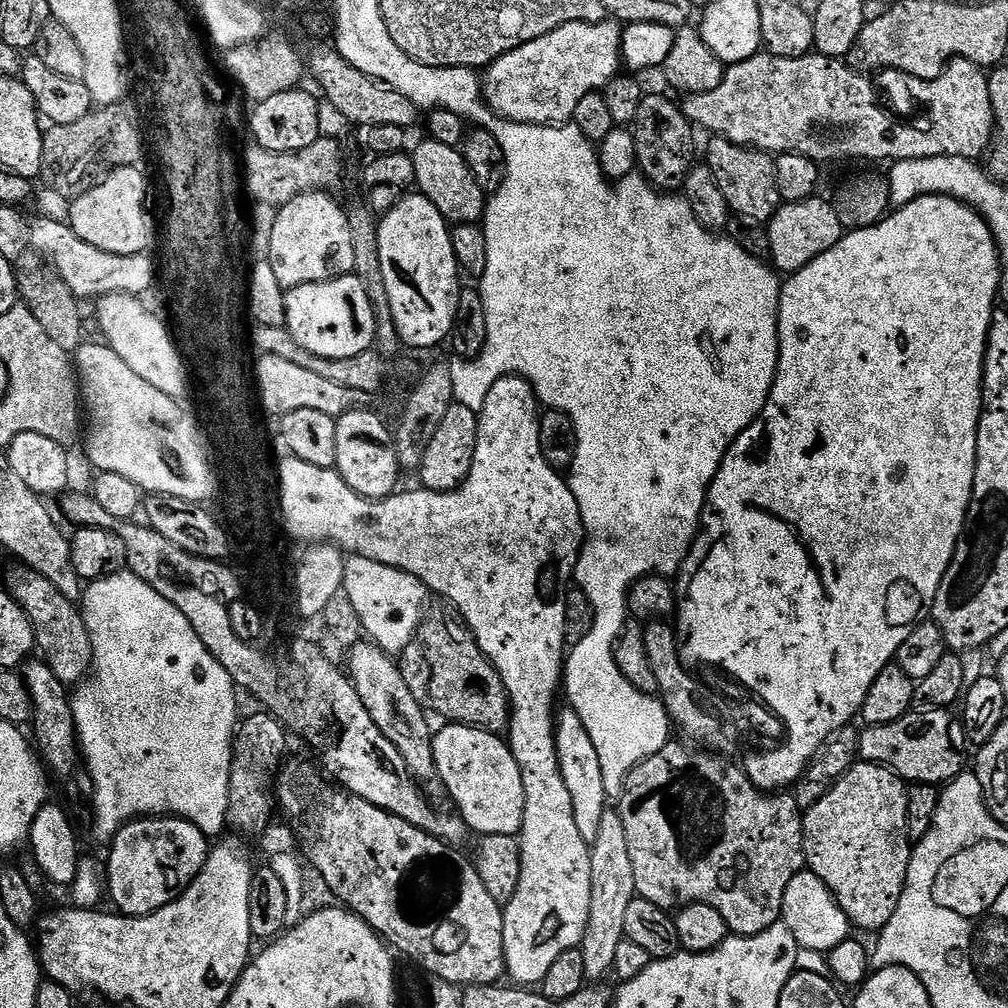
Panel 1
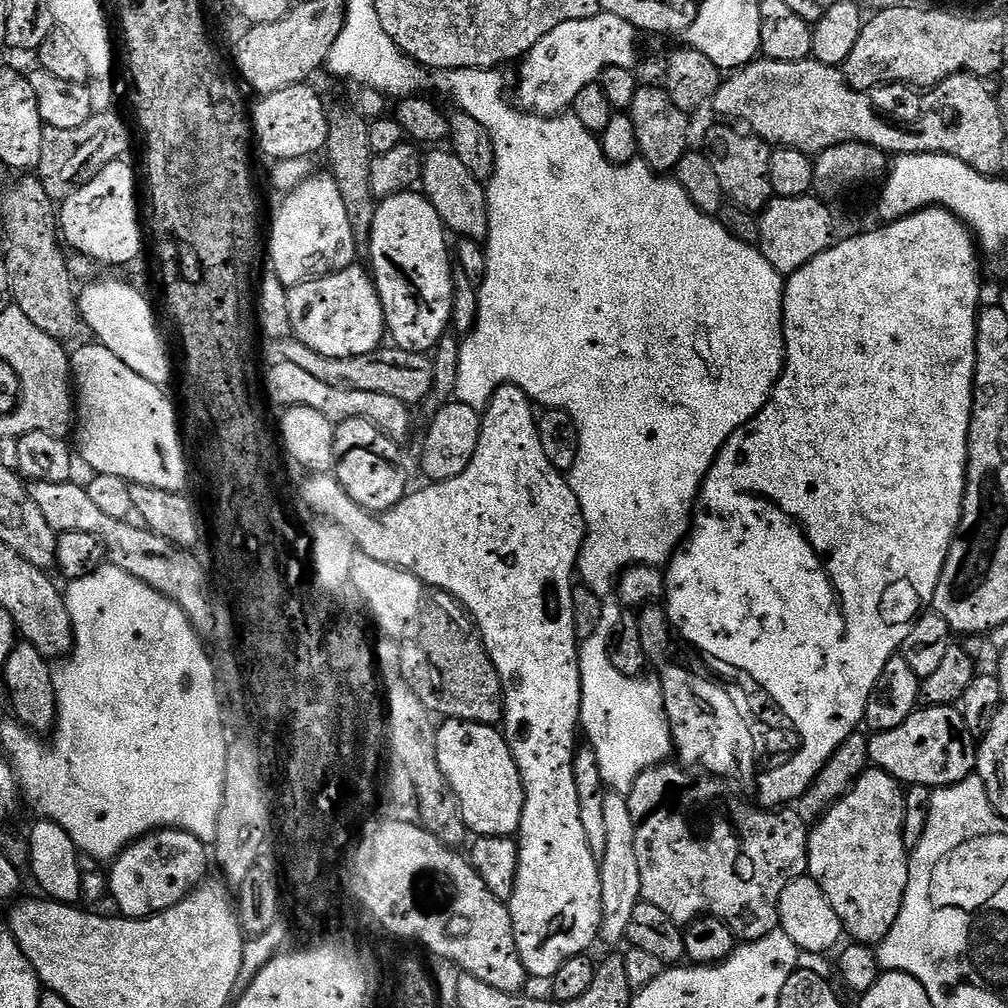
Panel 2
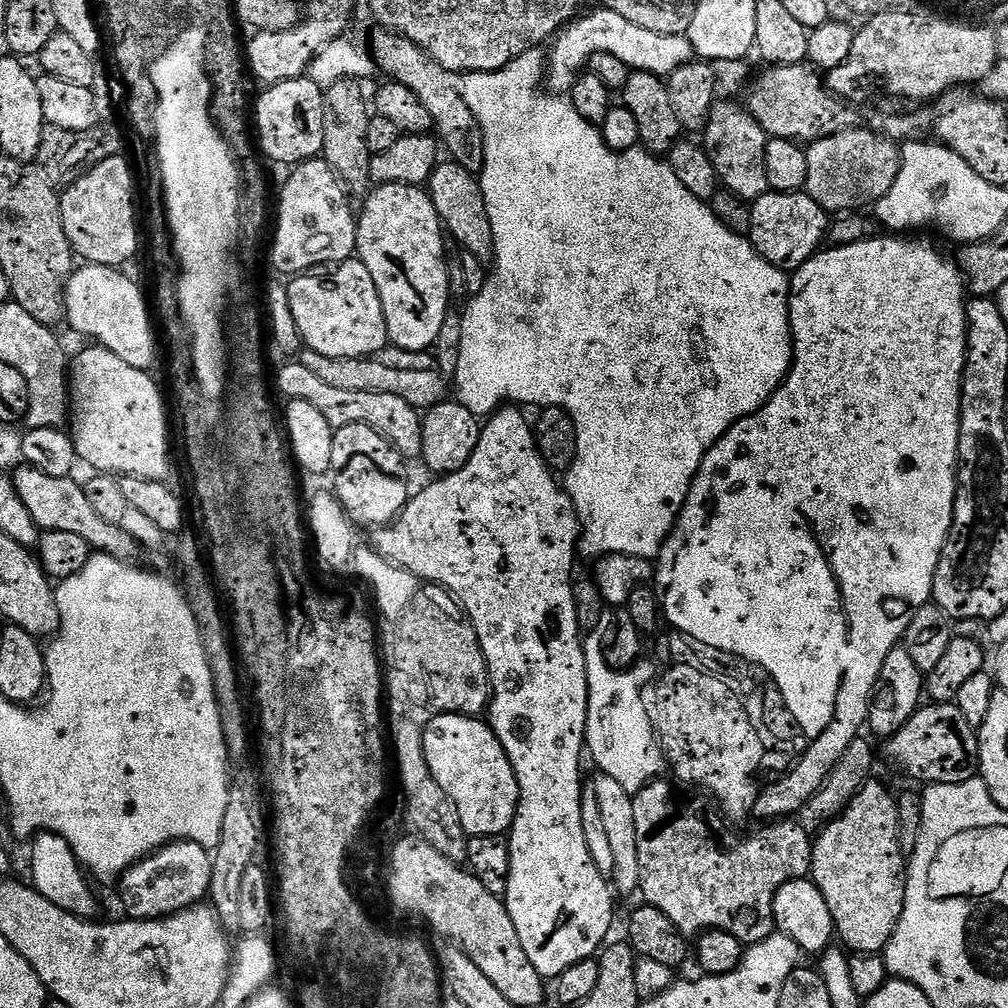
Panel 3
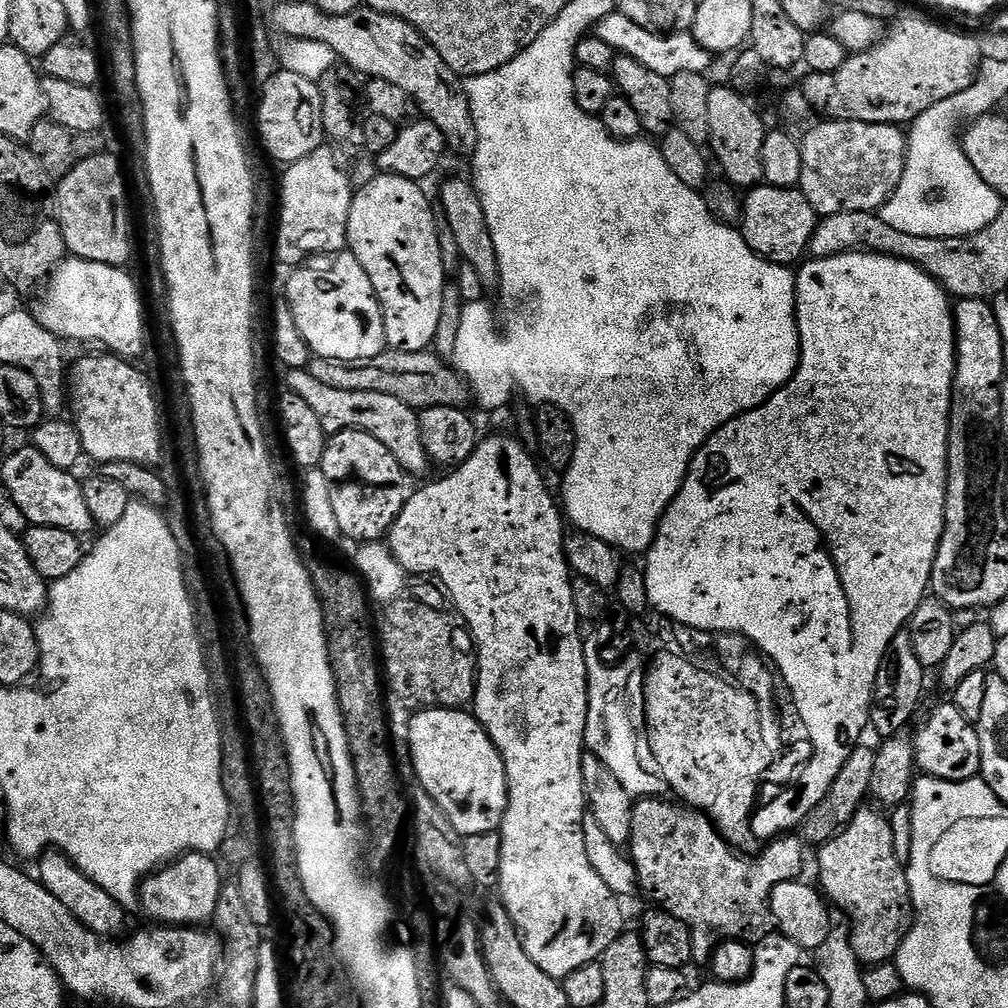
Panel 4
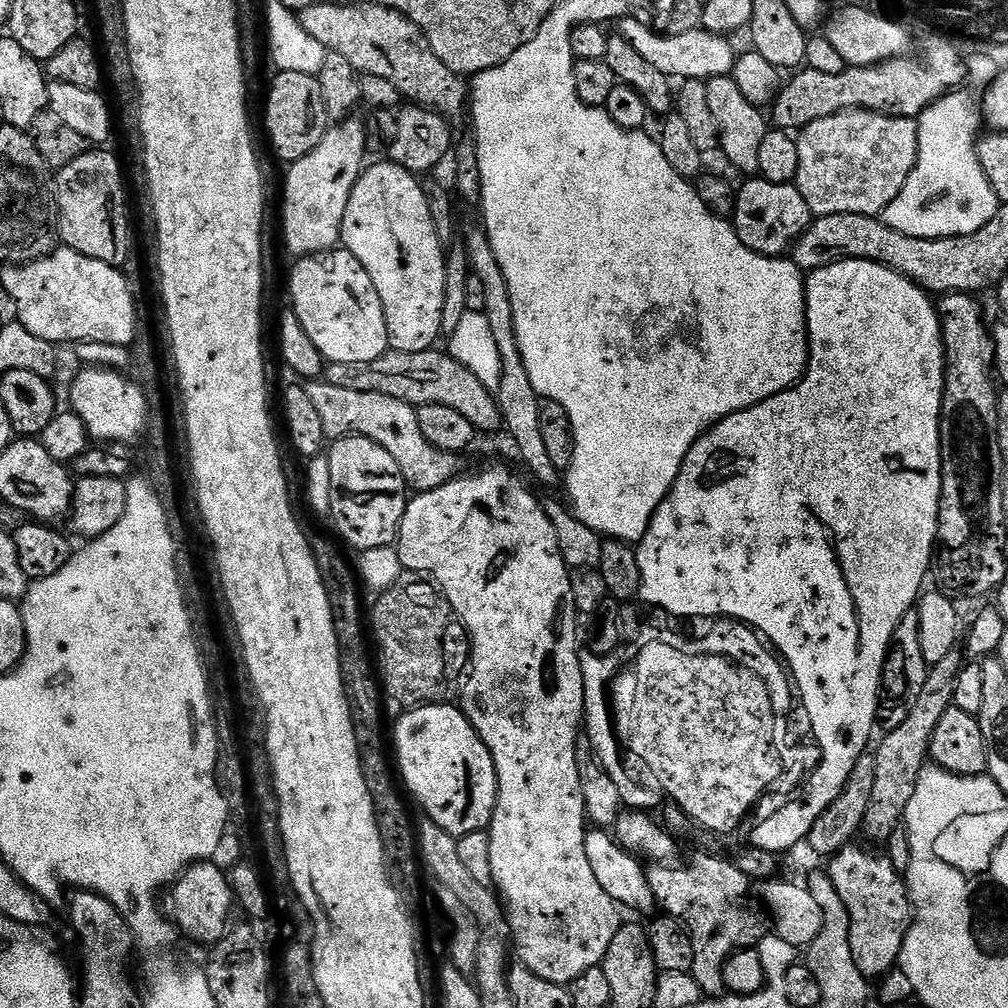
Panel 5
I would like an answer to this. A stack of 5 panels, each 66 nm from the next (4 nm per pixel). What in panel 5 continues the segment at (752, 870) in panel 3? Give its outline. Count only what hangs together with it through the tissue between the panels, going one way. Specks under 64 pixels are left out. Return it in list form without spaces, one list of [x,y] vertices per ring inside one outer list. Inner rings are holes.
[[[704,854],[708,856],[696,856],[689,864],[684,864],[681,868],[676,866],[652,866],[647,869],[650,890],[654,890],[654,898],[657,905],[667,915],[680,921],[690,934],[694,942],[694,966],[692,967],[692,977],[694,982],[698,982],[701,993],[708,998],[716,998],[725,991],[724,967],[726,962],[735,952],[740,952],[743,948],[756,948],[769,935],[770,924],[764,920],[748,905],[748,885],[750,879],[743,873],[731,859],[723,860],[720,854]]]

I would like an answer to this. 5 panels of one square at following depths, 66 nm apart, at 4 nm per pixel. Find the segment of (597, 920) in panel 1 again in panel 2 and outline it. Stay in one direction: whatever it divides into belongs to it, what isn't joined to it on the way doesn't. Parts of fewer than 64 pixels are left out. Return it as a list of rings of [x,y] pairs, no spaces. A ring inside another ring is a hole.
[[[611,790],[604,793],[603,822],[606,826],[606,854],[598,858],[602,882],[600,936],[608,944],[623,941],[628,934],[630,914],[642,902],[642,874],[638,874],[638,850],[634,850],[637,819],[630,814],[627,795]]]

